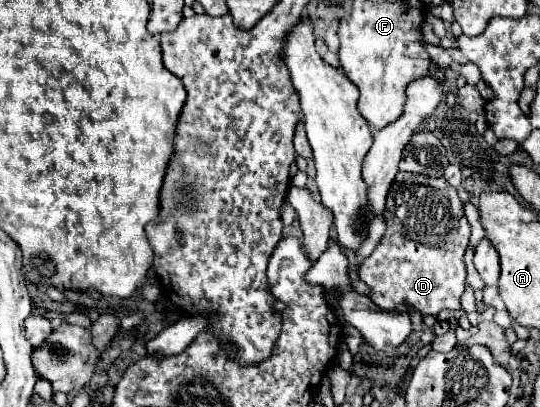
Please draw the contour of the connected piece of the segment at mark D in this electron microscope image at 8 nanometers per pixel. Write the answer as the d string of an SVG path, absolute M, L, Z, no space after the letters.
M397 173L395 183L391 185L391 191L387 195L387 207L383 211L385 219L387 219L387 231L383 235L383 239L379 241L379 245L375 247L375 251L361 263L361 281L365 281L371 287L369 297L373 299L373 303L377 303L381 309L395 309L397 305L409 305L413 309L417 309L423 315L439 315L443 309L461 309L461 295L465 291L465 263L463 263L463 255L465 249L469 245L469 223L463 211L463 203L457 197L457 191L445 181L445 179L427 179L425 175L415 175L415 173Z

